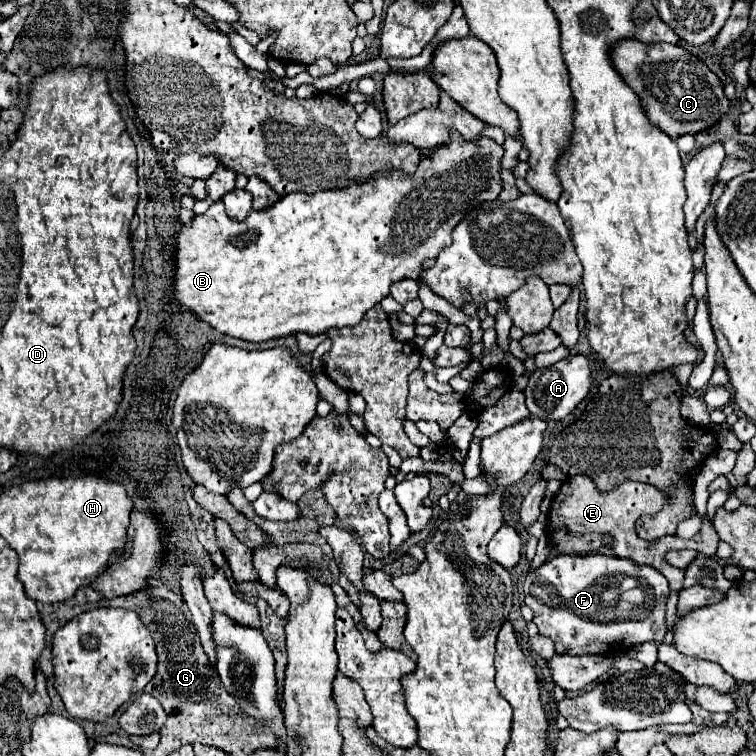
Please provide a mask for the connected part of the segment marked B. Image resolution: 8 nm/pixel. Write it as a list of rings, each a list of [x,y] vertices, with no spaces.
[[[452,134],[452,140],[444,146],[440,146],[434,154],[430,154],[428,158],[420,160],[420,166],[416,170],[416,174],[408,176],[404,172],[390,172],[386,174],[378,174],[376,178],[372,176],[368,182],[358,182],[352,184],[344,190],[320,190],[314,194],[304,194],[304,192],[296,192],[296,194],[288,194],[286,198],[280,198],[274,206],[256,212],[252,210],[244,222],[238,222],[234,218],[230,218],[224,210],[222,202],[216,202],[208,208],[206,214],[202,216],[194,216],[190,226],[180,228],[178,238],[174,242],[176,248],[176,270],[174,270],[174,298],[176,302],[190,310],[192,314],[196,314],[200,320],[208,322],[212,328],[216,328],[222,334],[234,336],[234,338],[242,338],[248,342],[266,342],[272,338],[284,338],[290,334],[298,334],[298,332],[306,332],[306,334],[322,334],[332,326],[356,326],[364,312],[370,310],[374,304],[378,304],[384,296],[390,294],[390,284],[402,280],[402,278],[414,278],[418,280],[420,270],[422,270],[422,262],[426,258],[436,258],[440,254],[440,250],[444,250],[452,238],[452,230],[456,228],[456,224],[464,218],[464,214],[476,206],[480,206],[482,202],[488,200],[496,200],[500,194],[500,158],[504,154],[504,148],[498,146],[494,140],[490,138],[478,138],[476,142],[468,142],[464,138],[460,138],[458,134]]]

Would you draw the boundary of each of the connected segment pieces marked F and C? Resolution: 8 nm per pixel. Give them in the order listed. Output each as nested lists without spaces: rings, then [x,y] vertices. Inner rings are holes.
[[[558,554],[548,558],[524,578],[524,604],[534,612],[538,634],[550,638],[558,654],[610,654],[644,642],[662,642],[666,636],[664,616],[670,586],[654,566],[640,566],[632,560],[606,554]]]
[[[622,38],[610,50],[614,70],[642,100],[642,110],[670,138],[698,134],[710,128],[728,112],[730,100],[724,96],[720,78],[694,54],[678,44],[644,44],[636,38]]]

